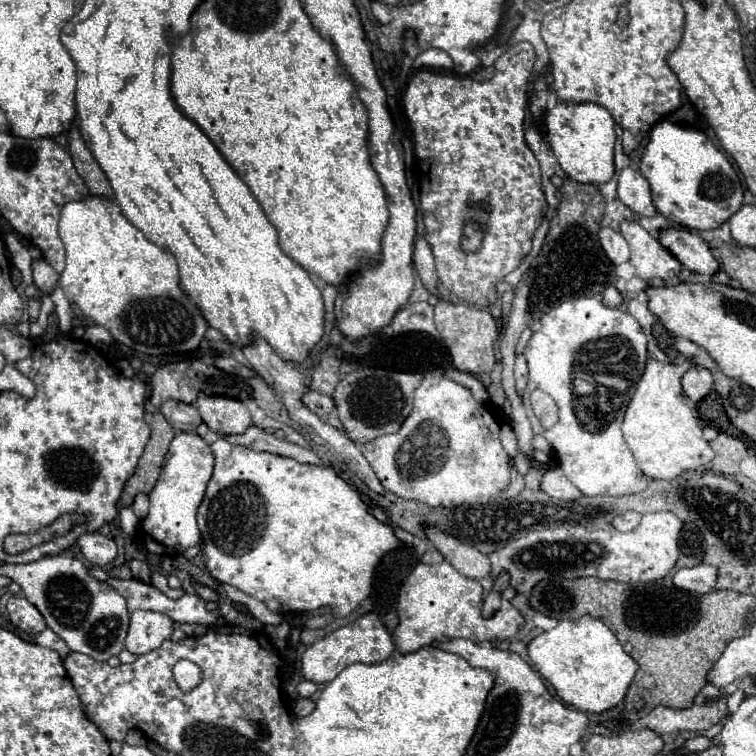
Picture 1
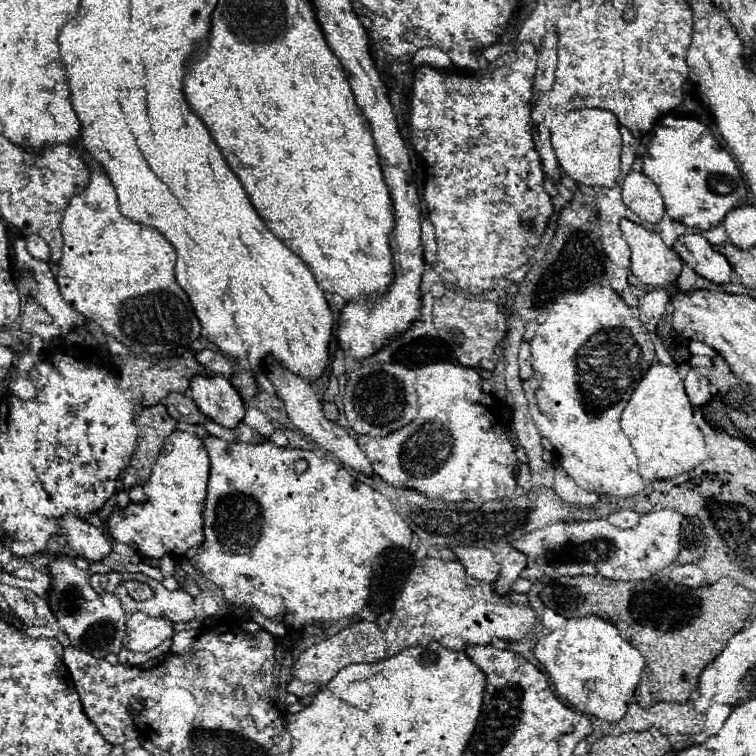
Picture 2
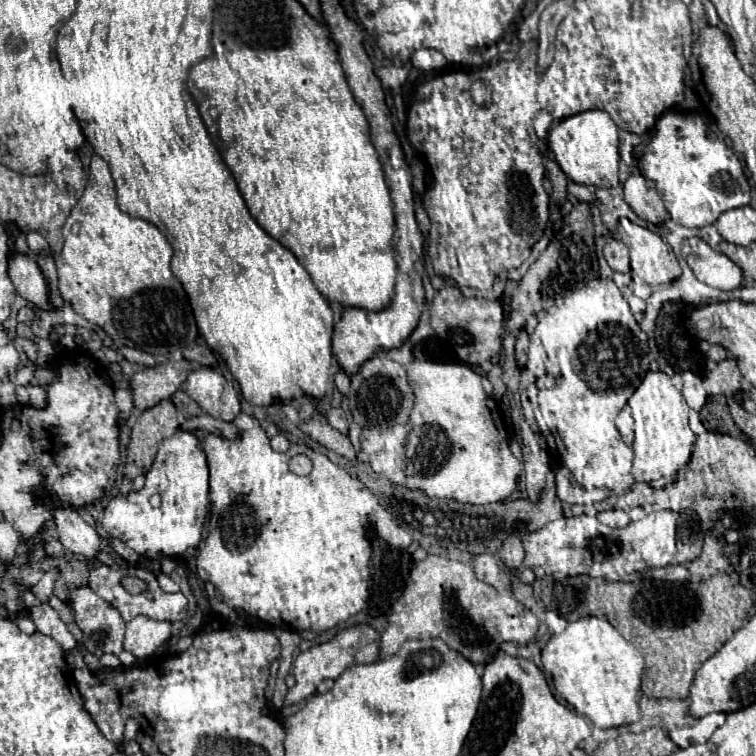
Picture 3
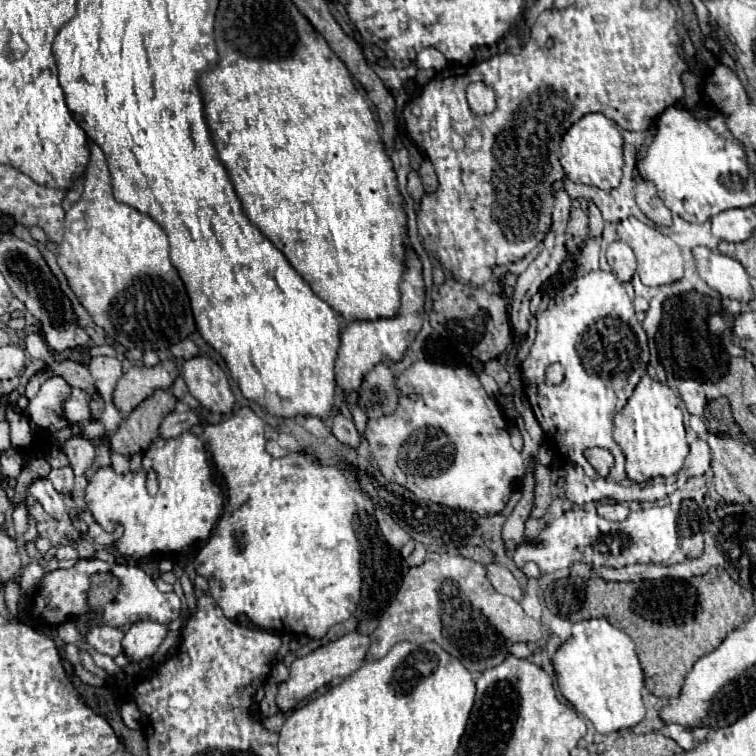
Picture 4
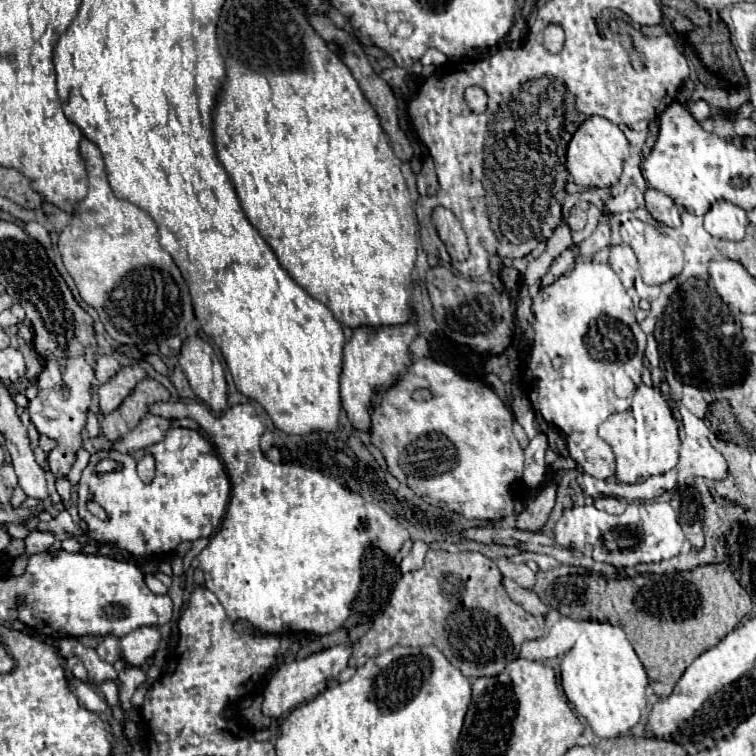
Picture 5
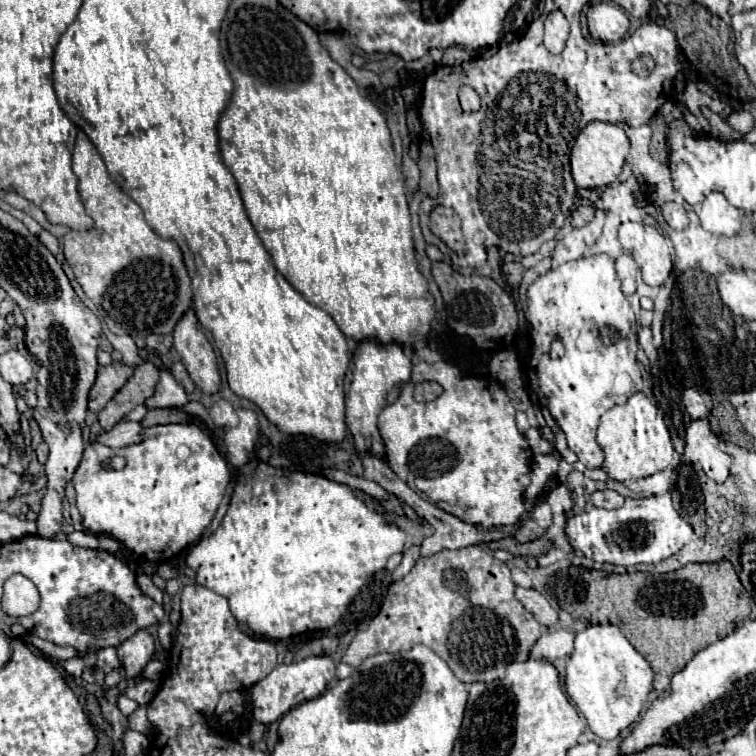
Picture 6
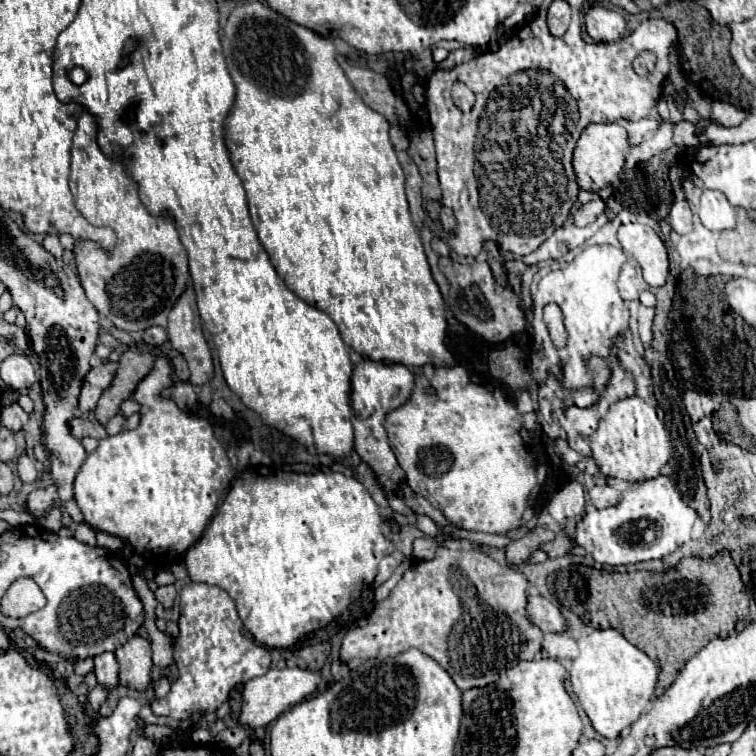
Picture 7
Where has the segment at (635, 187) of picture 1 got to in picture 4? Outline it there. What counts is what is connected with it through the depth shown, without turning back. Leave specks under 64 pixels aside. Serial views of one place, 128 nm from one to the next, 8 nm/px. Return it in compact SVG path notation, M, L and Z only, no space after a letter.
M642 180L636 184L636 204L656 226L670 226L672 224L672 214L664 206L664 202L658 198L652 182Z

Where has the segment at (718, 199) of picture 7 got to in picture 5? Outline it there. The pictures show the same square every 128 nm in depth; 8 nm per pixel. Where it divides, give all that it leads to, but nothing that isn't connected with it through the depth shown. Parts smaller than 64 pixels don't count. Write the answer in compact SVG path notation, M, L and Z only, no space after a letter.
M718 202L710 208L710 212L704 216L704 228L714 238L724 240L742 240L748 226L748 216L742 208L730 204L730 202Z

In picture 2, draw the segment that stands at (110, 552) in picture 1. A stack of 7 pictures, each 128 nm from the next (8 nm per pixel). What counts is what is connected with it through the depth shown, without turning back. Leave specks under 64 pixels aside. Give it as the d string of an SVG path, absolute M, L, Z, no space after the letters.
M68 518L66 528L68 528L70 546L78 556L90 562L100 562L112 552L110 540L104 530L90 526L86 520Z

